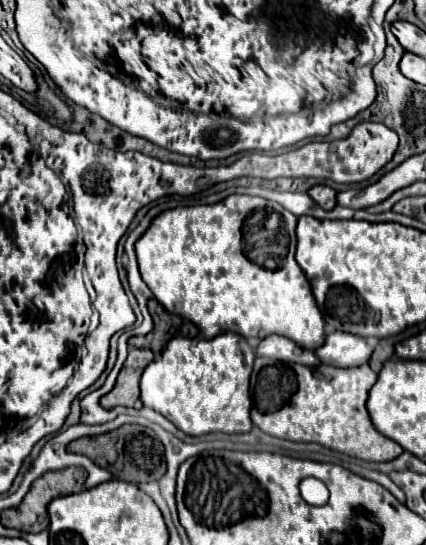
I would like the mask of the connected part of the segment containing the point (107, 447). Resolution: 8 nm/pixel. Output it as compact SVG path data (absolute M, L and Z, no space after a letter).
M123 425L115 431L97 435L97 437L81 437L67 445L71 453L87 455L95 465L109 469L113 477L125 479L129 483L143 483L143 481L157 481L167 471L165 465L165 449L153 429L141 425Z

